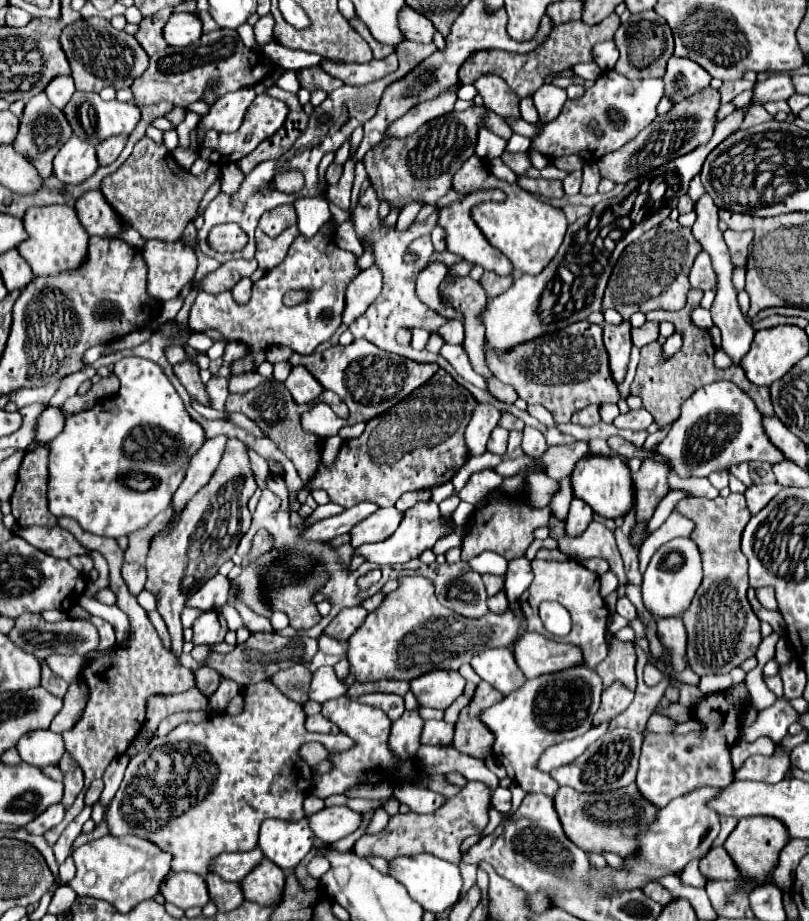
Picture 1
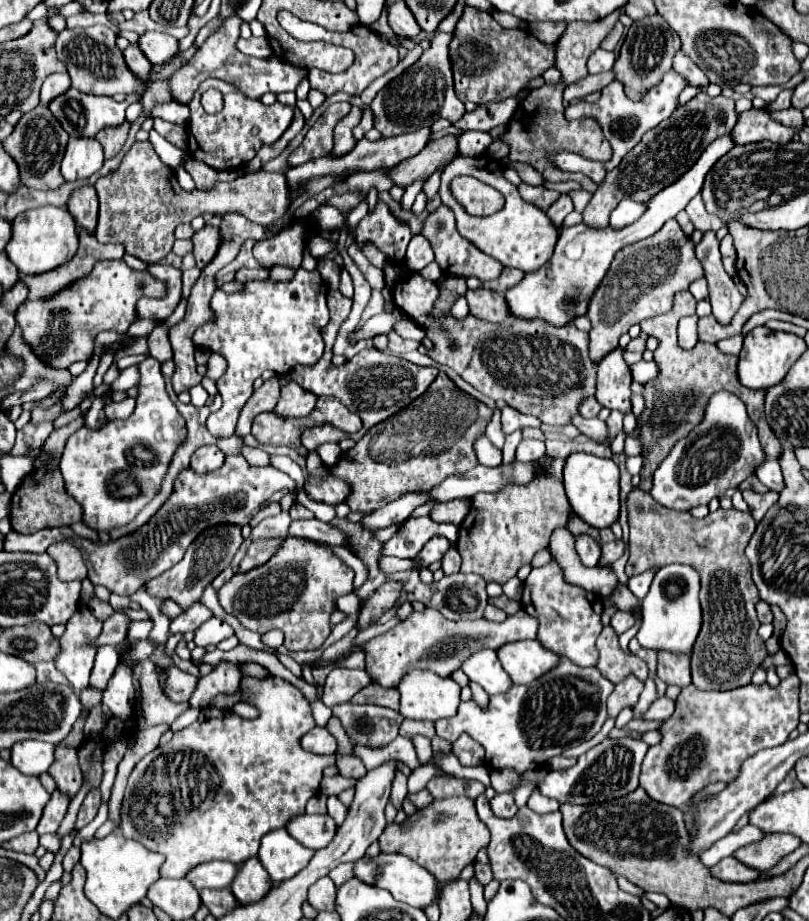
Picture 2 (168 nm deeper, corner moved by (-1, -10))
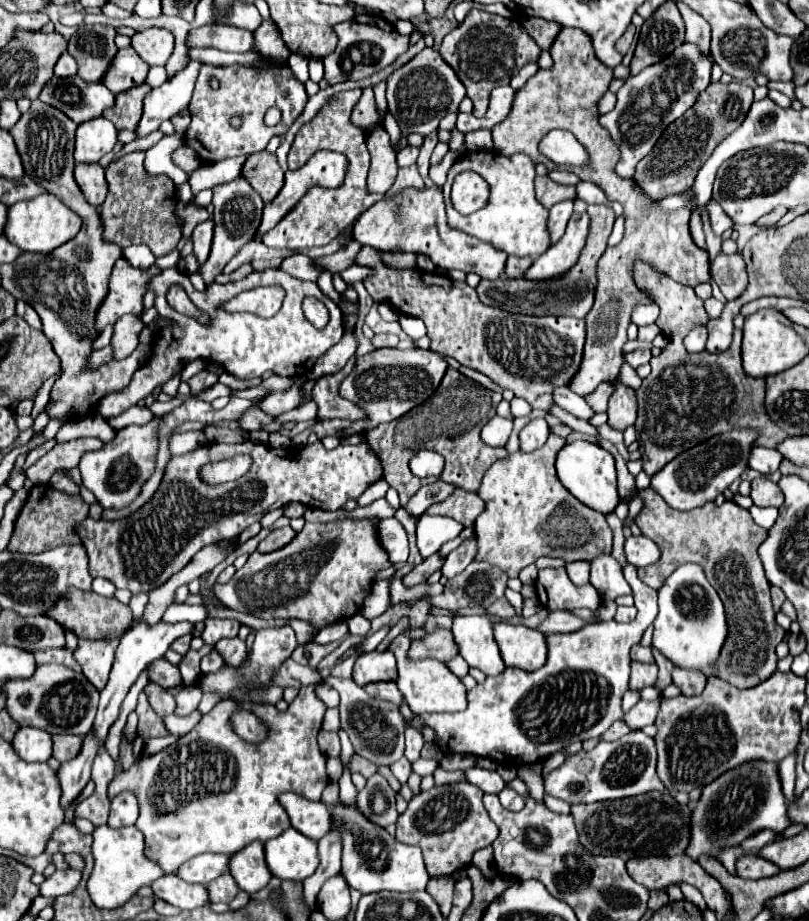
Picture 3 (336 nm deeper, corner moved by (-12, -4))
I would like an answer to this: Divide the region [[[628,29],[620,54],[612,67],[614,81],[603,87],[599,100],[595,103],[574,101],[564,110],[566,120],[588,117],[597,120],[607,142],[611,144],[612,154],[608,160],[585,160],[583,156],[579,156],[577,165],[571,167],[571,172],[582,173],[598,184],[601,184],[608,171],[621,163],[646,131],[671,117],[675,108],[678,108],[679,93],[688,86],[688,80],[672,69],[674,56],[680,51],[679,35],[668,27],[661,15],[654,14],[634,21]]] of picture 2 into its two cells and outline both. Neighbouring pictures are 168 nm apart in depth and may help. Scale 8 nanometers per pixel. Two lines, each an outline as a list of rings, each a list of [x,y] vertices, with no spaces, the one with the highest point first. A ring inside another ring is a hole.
[[[659,14],[634,21],[628,29],[620,54],[612,67],[612,73],[614,79],[624,85],[624,93],[629,98],[640,100],[650,88],[663,80],[666,72],[672,69],[674,56],[680,51],[680,38]]]
[[[670,69],[663,76],[663,80],[650,88],[648,92],[640,100],[632,100],[624,93],[624,85],[621,82],[614,79],[611,83],[608,83],[606,87],[603,87],[601,97],[595,103],[587,103],[586,101],[574,101],[569,104],[564,110],[564,116],[566,120],[581,120],[582,118],[592,117],[598,121],[600,128],[607,139],[607,142],[611,144],[612,154],[609,155],[609,159],[606,161],[598,161],[591,158],[585,160],[583,156],[579,156],[579,161],[575,167],[571,167],[571,172],[579,172],[589,177],[595,183],[601,184],[601,181],[605,178],[605,174],[612,169],[615,169],[621,160],[639,143],[642,135],[646,131],[649,131],[652,127],[655,127],[663,122],[663,120],[671,117],[675,112],[677,106],[677,99],[679,93],[684,87],[688,86],[688,80],[684,79],[684,76],[678,75],[673,69]]]

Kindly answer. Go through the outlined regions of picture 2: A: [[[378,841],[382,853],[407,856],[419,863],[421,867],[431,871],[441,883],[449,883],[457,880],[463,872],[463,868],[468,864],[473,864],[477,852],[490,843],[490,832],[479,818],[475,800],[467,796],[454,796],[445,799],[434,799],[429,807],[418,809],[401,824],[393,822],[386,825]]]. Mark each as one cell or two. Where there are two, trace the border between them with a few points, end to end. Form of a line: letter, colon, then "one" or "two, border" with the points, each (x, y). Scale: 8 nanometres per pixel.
A: one

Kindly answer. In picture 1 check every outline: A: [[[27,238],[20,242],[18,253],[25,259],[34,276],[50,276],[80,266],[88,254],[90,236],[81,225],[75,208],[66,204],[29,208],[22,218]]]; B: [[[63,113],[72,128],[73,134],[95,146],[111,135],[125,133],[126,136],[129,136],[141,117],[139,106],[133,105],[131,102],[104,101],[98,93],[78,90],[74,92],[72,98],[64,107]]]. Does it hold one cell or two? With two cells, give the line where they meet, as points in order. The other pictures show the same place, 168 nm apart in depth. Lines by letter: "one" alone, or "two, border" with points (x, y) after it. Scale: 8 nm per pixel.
A: one
B: one

